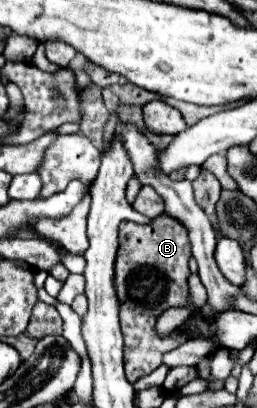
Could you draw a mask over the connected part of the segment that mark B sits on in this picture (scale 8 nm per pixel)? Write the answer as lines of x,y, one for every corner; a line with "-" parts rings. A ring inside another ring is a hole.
162,214
152,224
140,226
134,222
120,224
120,246
116,254
114,284
120,300
120,326
124,334
124,370
126,378
134,384
140,376
154,372
162,364
162,356
188,340
184,332
188,320
170,336
160,338
154,332
158,316
168,308
188,308
188,260
190,260
188,232
178,220

